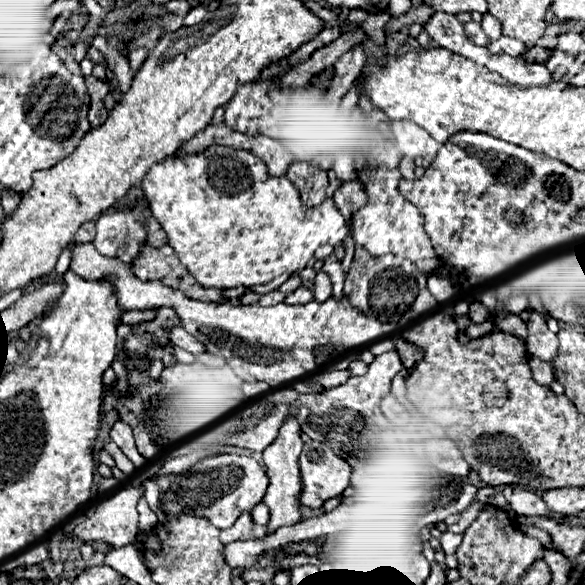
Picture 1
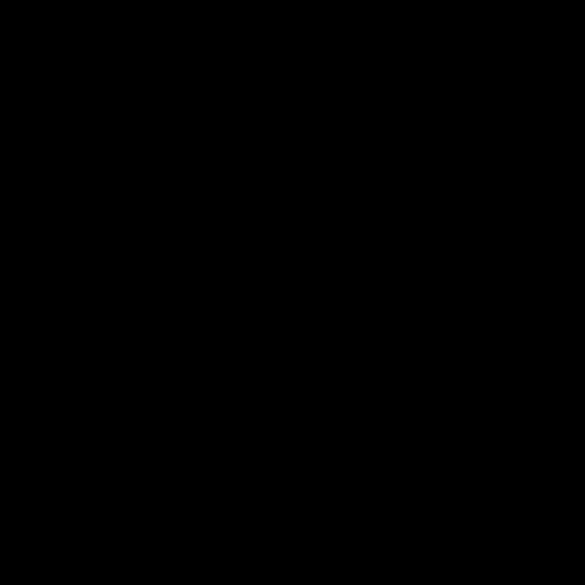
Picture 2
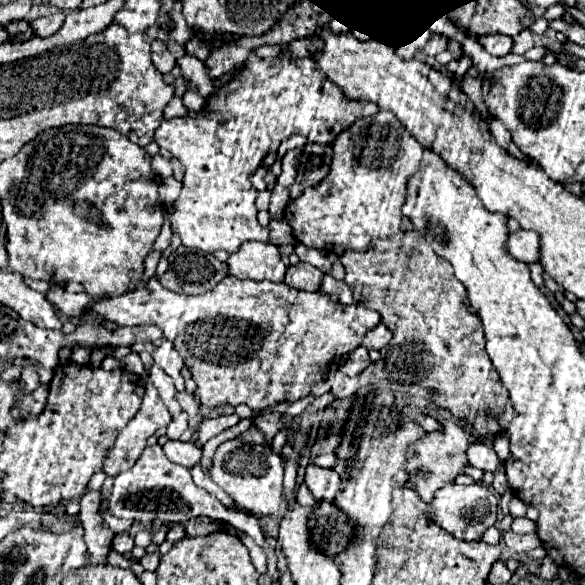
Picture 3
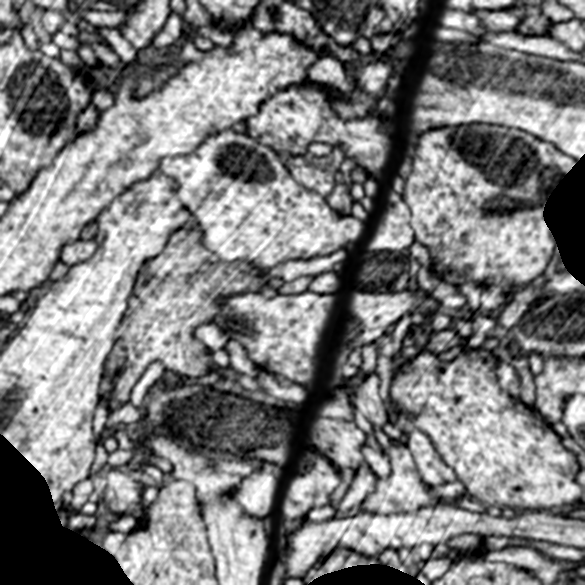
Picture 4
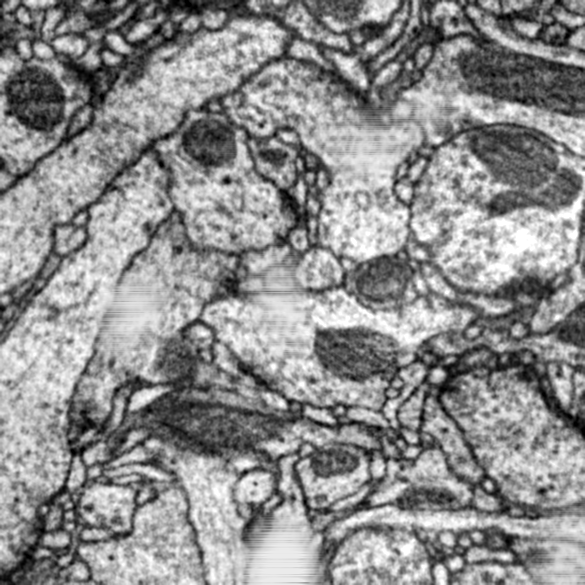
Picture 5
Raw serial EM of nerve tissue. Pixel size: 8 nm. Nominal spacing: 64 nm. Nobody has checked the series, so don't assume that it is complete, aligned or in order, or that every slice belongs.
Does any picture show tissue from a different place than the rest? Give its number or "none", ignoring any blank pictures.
none

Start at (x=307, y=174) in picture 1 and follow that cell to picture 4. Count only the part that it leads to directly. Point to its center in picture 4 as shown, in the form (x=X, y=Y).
(x=340, y=203)

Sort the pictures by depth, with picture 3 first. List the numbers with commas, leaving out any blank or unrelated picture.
3, 5, 4, 1

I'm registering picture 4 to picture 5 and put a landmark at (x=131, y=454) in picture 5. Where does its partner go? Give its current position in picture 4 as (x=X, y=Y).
(x=149, y=447)

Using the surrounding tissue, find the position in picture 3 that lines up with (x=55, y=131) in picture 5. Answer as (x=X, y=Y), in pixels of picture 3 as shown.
(x=524, y=136)

